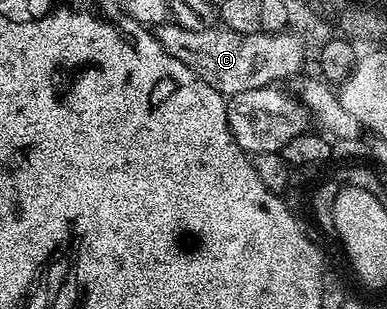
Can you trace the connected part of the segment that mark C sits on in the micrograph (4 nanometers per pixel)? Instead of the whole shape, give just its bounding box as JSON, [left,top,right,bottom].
[156,22,303,98]

